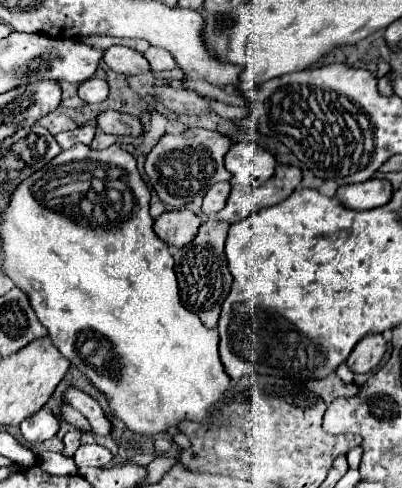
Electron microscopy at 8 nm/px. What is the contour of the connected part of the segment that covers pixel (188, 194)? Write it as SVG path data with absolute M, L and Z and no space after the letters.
M193 127L179 135L165 133L145 161L149 183L157 191L163 203L175 209L191 209L199 213L199 217L205 217L199 211L203 195L209 191L213 183L231 179L231 173L223 165L223 157L231 147L233 147L233 141L227 135L221 135L217 131Z

